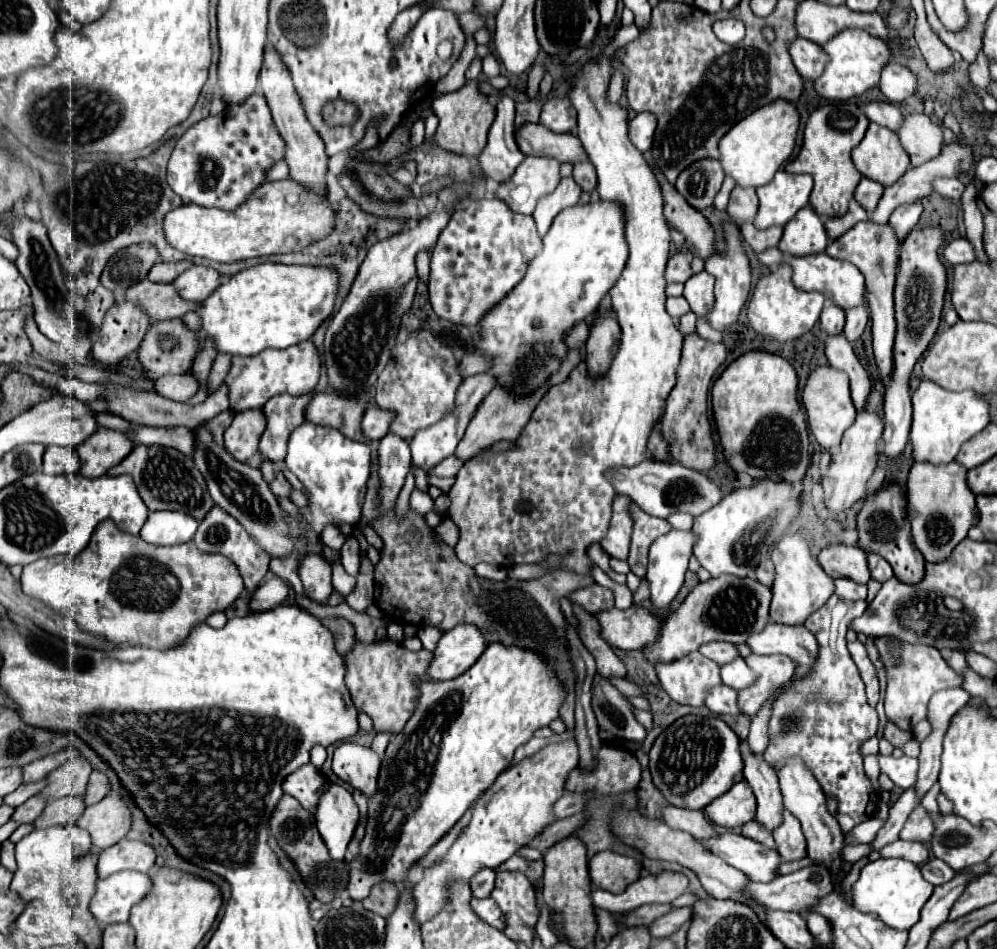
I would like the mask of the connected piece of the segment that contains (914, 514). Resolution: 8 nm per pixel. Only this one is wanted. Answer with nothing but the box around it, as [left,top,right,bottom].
[906,462,978,562]

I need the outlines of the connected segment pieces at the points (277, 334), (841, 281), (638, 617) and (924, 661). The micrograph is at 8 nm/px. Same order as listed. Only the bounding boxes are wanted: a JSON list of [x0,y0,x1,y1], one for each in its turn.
[[200,264,338,356],[784,252,864,310],[596,608,660,650],[876,638,964,734]]

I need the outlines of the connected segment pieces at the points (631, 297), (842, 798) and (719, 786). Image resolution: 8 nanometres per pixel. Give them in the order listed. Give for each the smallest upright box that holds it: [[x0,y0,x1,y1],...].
[[448,24,684,576],[764,594,878,834],[650,716,742,810]]

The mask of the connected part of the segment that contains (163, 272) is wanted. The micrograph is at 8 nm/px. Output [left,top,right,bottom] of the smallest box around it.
[148,260,192,284]

